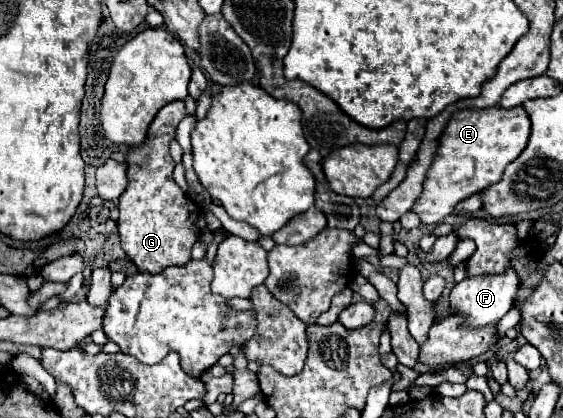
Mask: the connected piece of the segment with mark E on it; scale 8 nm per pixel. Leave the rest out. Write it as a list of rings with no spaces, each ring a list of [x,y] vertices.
[[[492,106],[486,110],[470,108],[454,112],[440,138],[438,154],[426,174],[424,190],[412,210],[420,216],[422,224],[432,226],[444,222],[460,200],[496,184],[504,176],[504,168],[522,154],[528,138],[530,118],[522,106]]]

